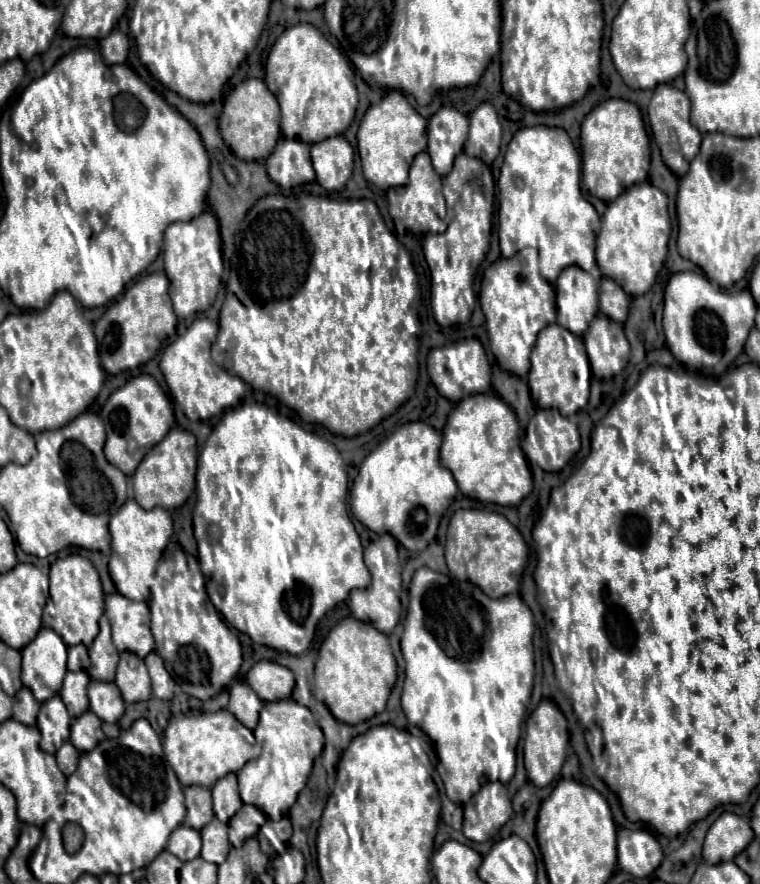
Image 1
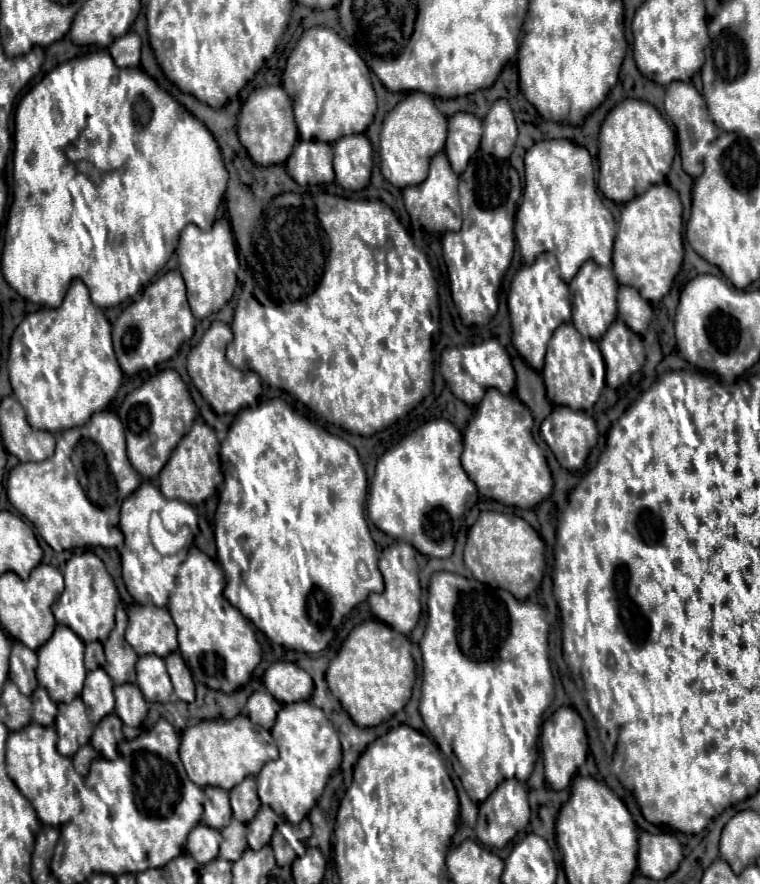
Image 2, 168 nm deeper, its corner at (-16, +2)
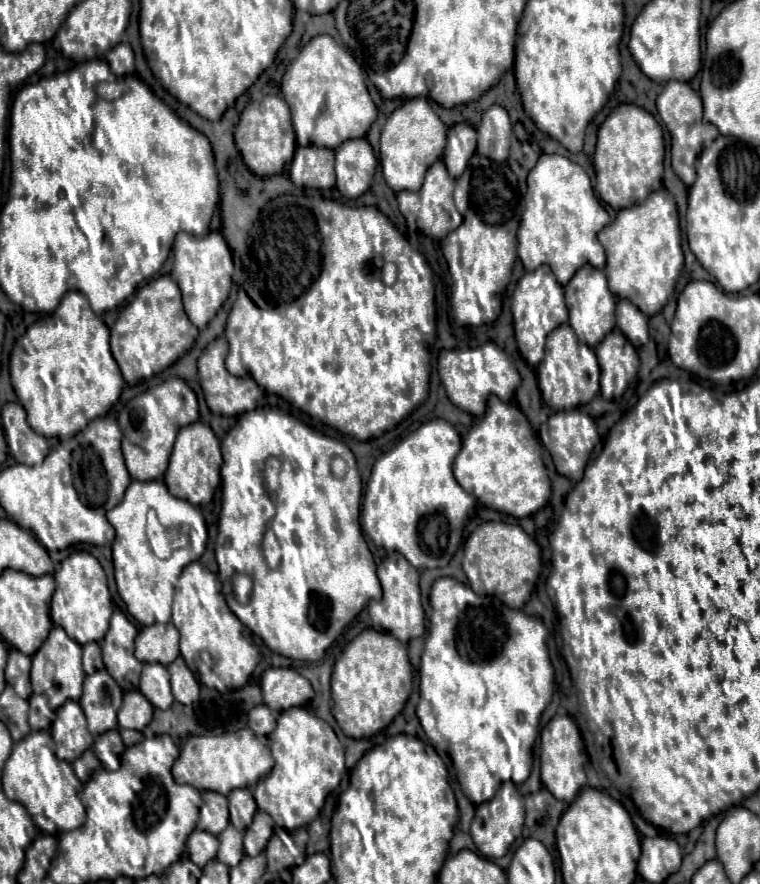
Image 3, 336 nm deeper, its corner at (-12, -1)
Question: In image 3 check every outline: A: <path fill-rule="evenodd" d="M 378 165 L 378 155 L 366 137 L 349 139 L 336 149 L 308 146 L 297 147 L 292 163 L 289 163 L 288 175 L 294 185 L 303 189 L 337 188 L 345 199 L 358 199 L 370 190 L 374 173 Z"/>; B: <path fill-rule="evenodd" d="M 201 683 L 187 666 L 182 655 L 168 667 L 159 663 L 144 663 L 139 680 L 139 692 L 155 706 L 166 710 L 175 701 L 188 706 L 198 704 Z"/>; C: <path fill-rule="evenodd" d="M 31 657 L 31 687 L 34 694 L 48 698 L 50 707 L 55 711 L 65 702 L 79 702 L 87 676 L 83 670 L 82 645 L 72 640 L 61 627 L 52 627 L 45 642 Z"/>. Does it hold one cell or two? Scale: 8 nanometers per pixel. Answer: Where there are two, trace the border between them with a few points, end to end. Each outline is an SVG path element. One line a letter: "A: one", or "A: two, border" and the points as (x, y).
A: two, border (333, 149), (333, 168), (335, 186)
B: two, border (167, 667), (171, 693), (175, 700)
C: one

